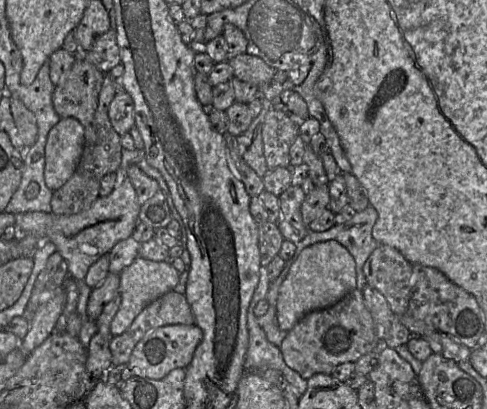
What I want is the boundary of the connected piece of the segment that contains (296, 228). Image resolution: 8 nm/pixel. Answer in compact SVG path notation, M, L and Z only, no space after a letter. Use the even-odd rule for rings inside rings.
M291 185L278 197L280 217L277 225L284 239L298 244L311 231L304 224L301 214L301 205L306 194L301 186Z

